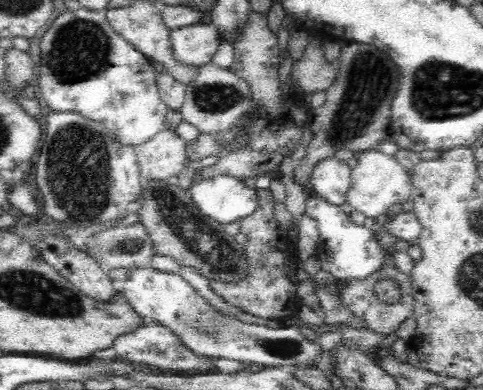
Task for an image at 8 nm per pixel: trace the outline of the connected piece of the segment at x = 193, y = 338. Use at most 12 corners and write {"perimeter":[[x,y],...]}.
{"perimeter":[[181,275],[120,284],[141,318],[200,357],[291,368],[322,348],[214,308]]}

